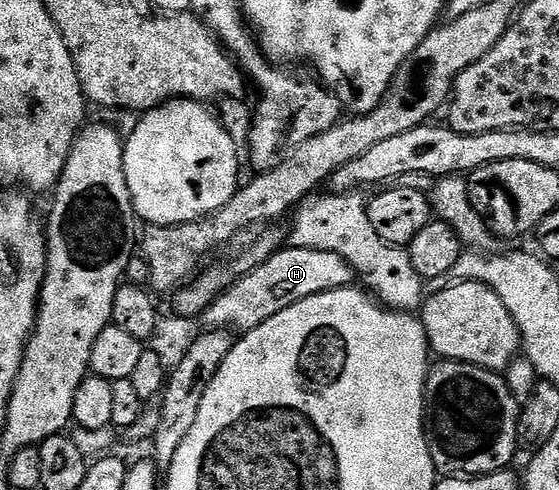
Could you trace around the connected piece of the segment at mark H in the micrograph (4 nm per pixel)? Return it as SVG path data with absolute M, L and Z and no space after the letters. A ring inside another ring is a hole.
M285 246L267 257L259 267L251 269L248 274L235 281L226 292L221 293L205 309L204 327L209 330L236 330L244 334L303 298L311 298L315 294L330 292L336 288L350 287L354 280L353 269L347 261L339 258L339 254Z

